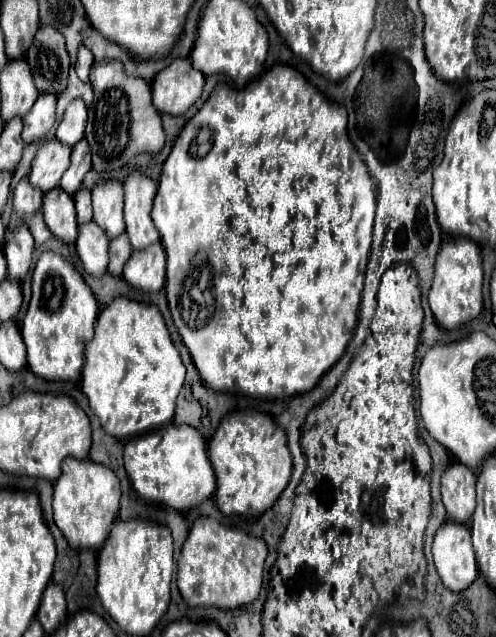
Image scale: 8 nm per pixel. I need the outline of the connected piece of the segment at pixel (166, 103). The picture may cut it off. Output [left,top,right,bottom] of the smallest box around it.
[153,58,205,116]

